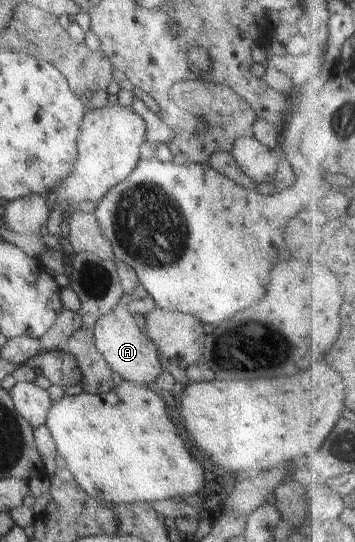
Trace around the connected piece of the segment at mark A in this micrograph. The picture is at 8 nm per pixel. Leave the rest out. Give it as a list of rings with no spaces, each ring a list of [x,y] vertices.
[[[115,304],[115,308],[97,319],[90,330],[98,355],[109,366],[110,371],[116,372],[122,380],[148,386],[162,372],[153,342],[137,328],[125,305]]]

